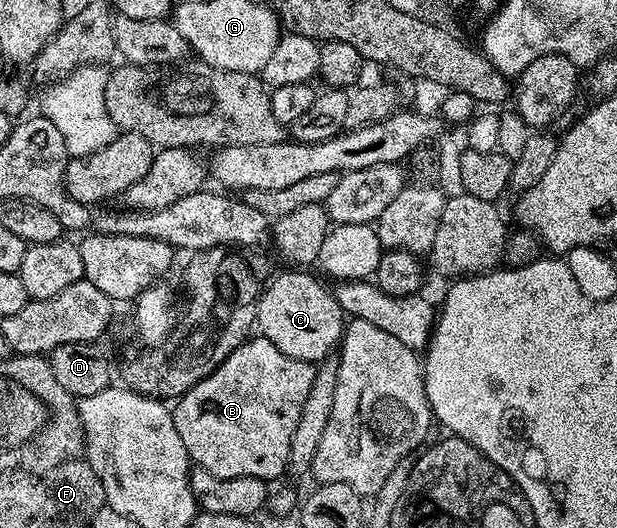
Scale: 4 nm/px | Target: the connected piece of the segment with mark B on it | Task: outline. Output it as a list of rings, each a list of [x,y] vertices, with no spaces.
[[[250,337],[240,343],[223,365],[196,385],[197,411],[201,414],[197,423],[202,432],[193,432],[192,394],[180,396],[172,408],[175,429],[179,429],[190,460],[207,469],[207,473],[215,473],[215,477],[259,477],[272,481],[284,476],[292,438],[316,371],[314,364],[279,353],[263,337]]]

